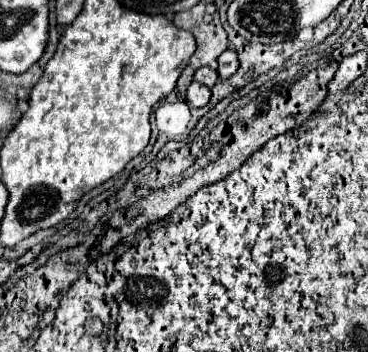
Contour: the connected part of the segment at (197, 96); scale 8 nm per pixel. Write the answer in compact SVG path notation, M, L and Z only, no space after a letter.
M192 81L186 91L186 103L190 107L204 107L210 101L210 97L212 97L212 91L208 87L202 87L196 81Z

